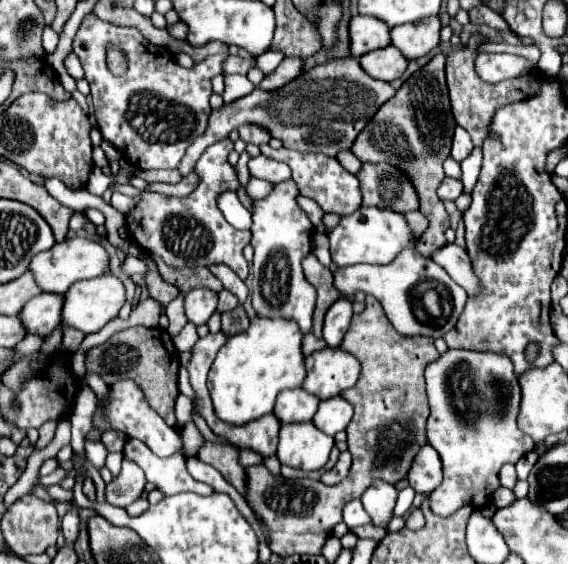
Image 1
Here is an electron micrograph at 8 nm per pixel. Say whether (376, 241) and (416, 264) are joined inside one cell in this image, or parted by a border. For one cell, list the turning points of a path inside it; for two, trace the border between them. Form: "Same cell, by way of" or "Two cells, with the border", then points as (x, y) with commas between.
Two cells, with the border (339, 268), (355, 264), (391, 263), (396, 258), (396, 255), (399, 254), (401, 250), (404, 250), (404, 247), (414, 245)

